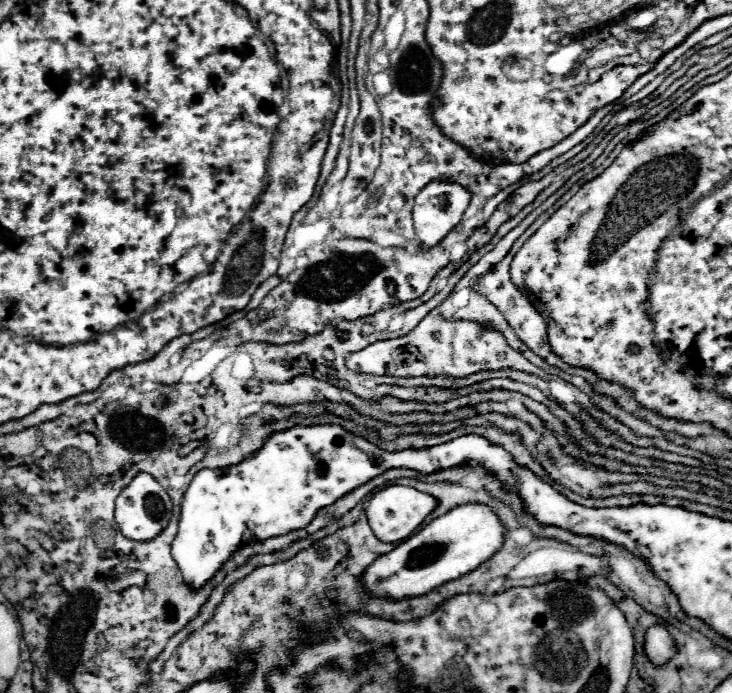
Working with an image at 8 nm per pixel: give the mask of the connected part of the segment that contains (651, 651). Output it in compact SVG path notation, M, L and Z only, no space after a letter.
M654 624L644 636L644 654L654 666L664 666L674 656L674 642L664 624Z

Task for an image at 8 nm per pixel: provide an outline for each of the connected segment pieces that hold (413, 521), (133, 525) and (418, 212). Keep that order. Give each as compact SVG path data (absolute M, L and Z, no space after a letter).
M386 486L372 496L366 516L377 538L385 543L393 543L410 537L434 508L436 500L412 486Z
M138 472L130 484L118 494L116 498L116 510L114 518L120 528L120 532L130 540L152 540L160 534L164 526L168 526L168 520L172 516L172 500L166 494L166 490L146 472Z
M430 182L430 184L428 188L420 190L418 196L414 198L414 226L416 226L414 230L418 240L426 248L434 248L460 222L471 200L471 194L460 184L452 184L452 182Z

